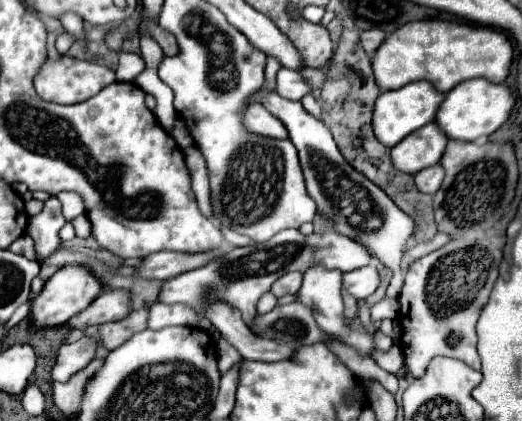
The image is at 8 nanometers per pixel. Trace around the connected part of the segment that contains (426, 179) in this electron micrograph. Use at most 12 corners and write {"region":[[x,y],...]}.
{"region":[[441,164],[417,172],[417,190],[435,194],[443,182]]}

